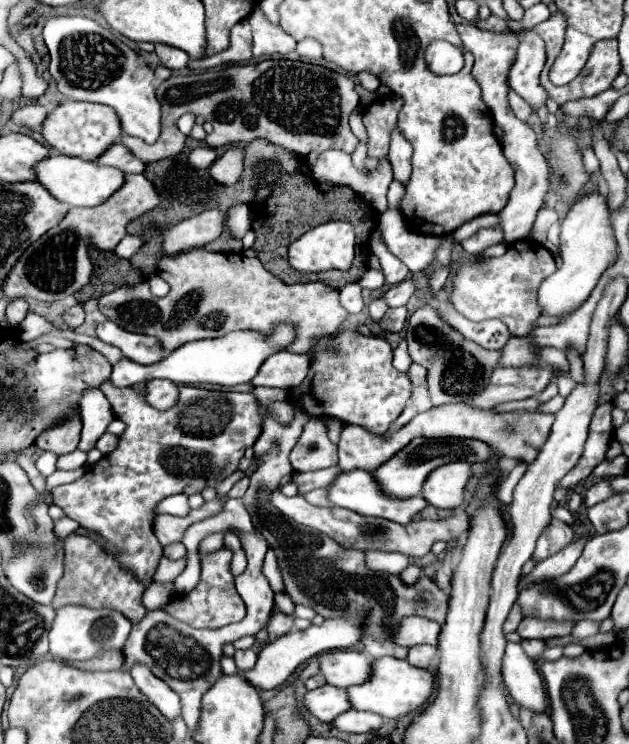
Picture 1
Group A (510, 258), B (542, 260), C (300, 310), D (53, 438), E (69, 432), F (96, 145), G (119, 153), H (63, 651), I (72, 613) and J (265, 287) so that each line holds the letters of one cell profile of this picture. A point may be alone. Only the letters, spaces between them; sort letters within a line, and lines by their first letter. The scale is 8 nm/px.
A B
C J
D E
F
G
H I

